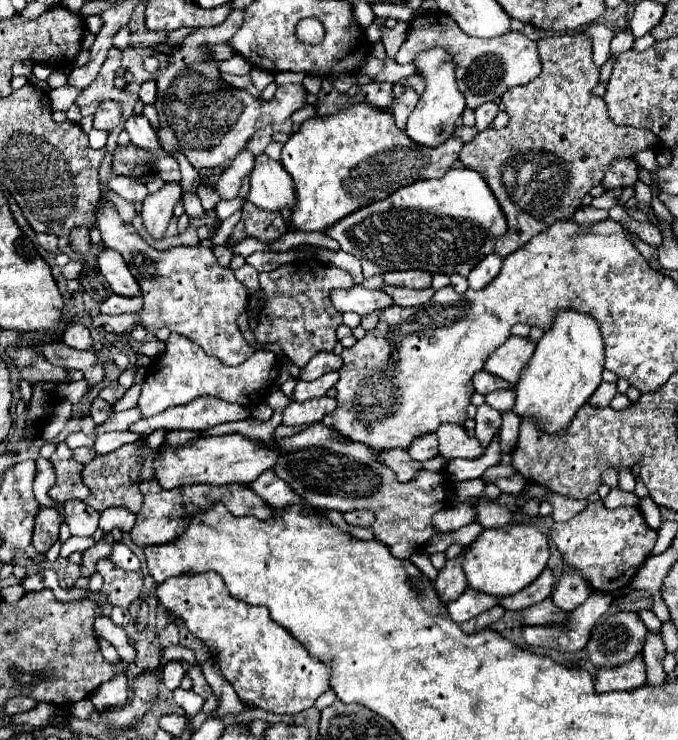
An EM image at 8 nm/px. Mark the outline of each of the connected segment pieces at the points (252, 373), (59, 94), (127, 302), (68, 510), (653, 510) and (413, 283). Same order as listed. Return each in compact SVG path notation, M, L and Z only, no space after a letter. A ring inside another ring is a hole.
M171 333L165 355L157 359L147 371L137 407L141 411L141 417L145 419L165 411L171 405L185 405L203 395L219 397L229 403L249 405L261 401L261 397L267 397L269 389L275 385L277 373L279 373L277 357L269 351L255 351L247 361L231 367L221 363L215 357L209 357L199 345L191 343L187 337L179 333Z
M63 85L63 87L59 87L59 89L55 89L55 91L49 93L51 107L59 109L59 111L67 111L75 103L77 95L79 95L79 89L75 89L71 85Z
M111 295L107 297L101 305L99 311L103 315L121 315L121 313L139 313L143 309L143 299L141 297L121 297L121 295Z
M77 499L63 503L63 509L65 509L65 521L73 535L91 537L95 533L99 521L99 513L95 509Z
M645 497L641 499L641 505L639 505L643 517L645 517L645 523L651 527L651 529L659 529L661 525L661 515L659 515L659 507L655 505L655 501L651 497Z
M391 271L385 273L383 279L391 287L407 287L407 289L431 287L431 275L427 275L427 271Z

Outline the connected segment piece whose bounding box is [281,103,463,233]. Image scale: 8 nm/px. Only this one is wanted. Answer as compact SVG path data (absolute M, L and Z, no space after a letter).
M367 103L351 105L335 115L327 115L321 119L307 119L301 129L289 137L281 153L281 163L285 171L293 177L297 197L297 205L291 209L291 227L299 231L325 233L327 227L333 227L339 219L351 215L351 211L385 199L403 185L415 183L419 179L443 177L447 169L457 161L461 147L463 141L457 137L451 137L447 143L435 149L417 145L401 129L395 127L391 113L383 113L381 109L375 109Z

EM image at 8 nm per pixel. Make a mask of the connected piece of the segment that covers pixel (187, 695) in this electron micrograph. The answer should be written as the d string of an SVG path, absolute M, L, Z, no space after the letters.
M175 689L175 691L173 691L173 699L175 699L177 705L181 705L181 707L185 709L185 715L187 715L189 719L193 719L193 715L195 715L197 711L201 711L201 707L203 707L203 699L201 699L195 691Z

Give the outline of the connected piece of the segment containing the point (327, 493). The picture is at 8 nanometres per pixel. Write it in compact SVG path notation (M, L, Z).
M313 423L307 429L291 435L291 437L275 439L271 443L271 447L279 449L279 459L273 465L273 471L277 473L277 477L283 479L311 507L335 509L335 511L355 511L355 509L373 511L377 515L377 519L373 523L375 539L385 543L395 557L409 559L413 553L423 551L425 545L429 543L429 539L437 533L431 525L431 517L449 503L449 499L447 499L449 481L447 481L445 473L433 473L433 471L423 469L411 483L399 483L395 473L387 465L373 459L371 451L365 445L347 441L337 431L327 429L323 423Z

